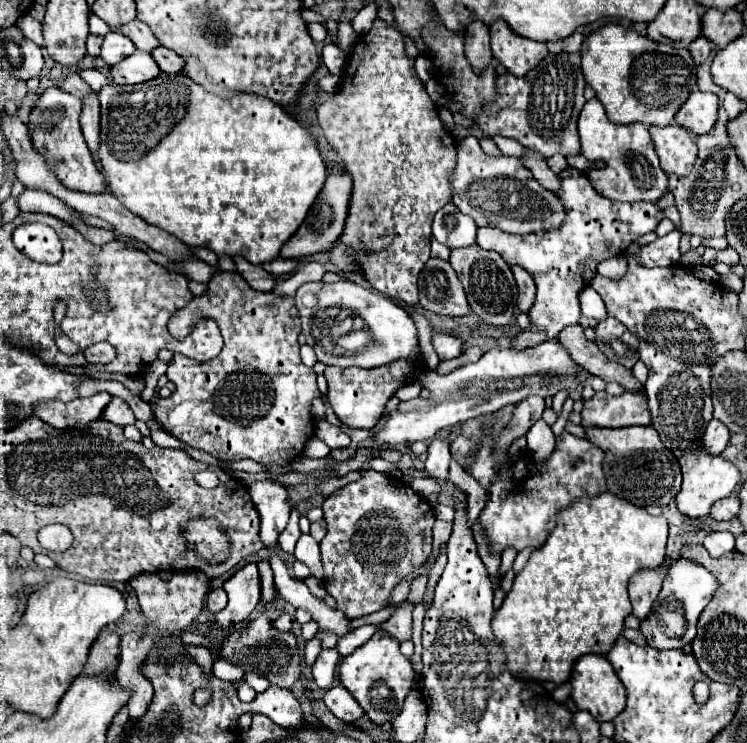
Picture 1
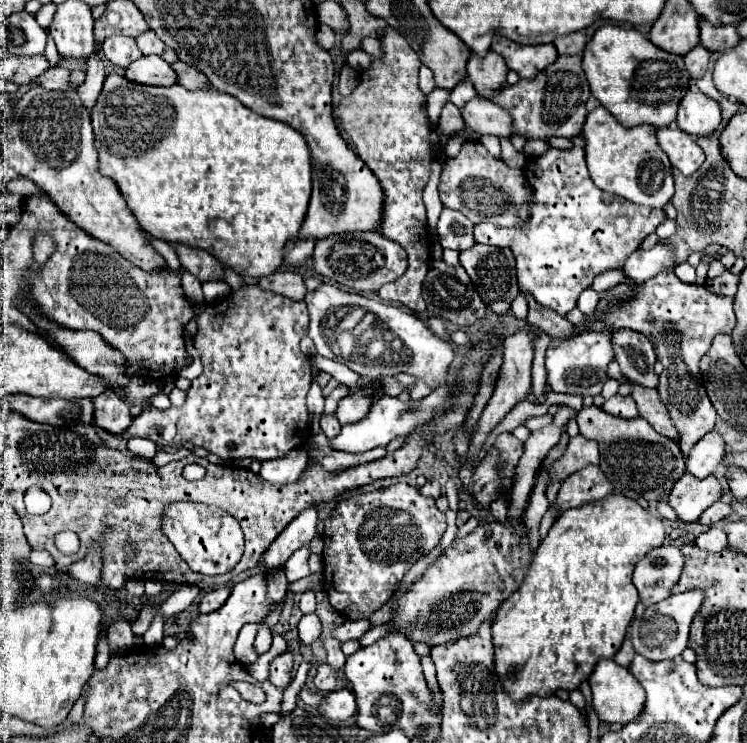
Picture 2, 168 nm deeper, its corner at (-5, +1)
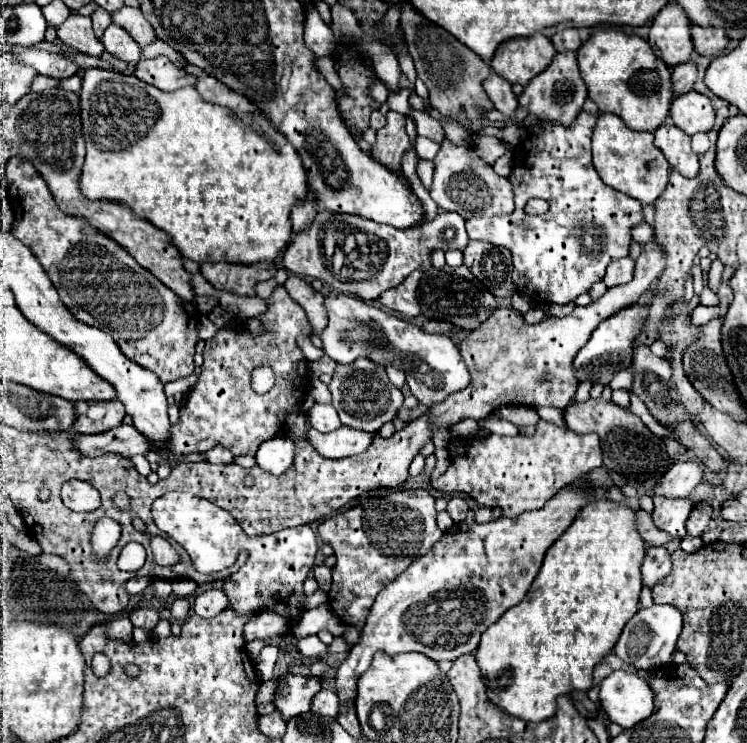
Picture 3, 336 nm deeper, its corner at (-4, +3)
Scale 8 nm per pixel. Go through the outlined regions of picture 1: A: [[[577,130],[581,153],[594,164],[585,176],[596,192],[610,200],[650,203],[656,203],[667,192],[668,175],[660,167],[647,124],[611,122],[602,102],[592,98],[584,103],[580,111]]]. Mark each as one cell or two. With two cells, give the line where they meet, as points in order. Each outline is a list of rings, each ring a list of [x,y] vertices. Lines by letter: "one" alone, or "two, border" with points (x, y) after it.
A: one

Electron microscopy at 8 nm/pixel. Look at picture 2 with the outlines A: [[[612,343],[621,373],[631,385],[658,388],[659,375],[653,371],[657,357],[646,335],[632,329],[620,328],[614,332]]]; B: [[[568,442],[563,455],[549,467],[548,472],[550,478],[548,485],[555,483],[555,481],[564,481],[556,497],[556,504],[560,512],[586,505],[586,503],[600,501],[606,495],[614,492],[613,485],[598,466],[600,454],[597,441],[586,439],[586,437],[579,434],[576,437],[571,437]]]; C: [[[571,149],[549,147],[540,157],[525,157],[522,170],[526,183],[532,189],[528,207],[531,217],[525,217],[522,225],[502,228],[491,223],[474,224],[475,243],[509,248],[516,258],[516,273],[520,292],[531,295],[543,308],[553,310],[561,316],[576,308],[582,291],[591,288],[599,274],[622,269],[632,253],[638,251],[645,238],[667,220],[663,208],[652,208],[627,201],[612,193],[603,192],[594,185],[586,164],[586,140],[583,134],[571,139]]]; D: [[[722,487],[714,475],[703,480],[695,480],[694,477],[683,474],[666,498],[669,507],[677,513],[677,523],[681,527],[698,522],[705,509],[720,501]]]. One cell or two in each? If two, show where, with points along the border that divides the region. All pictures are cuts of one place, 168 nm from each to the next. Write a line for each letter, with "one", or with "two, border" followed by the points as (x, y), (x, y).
A: one
B: two, border (597, 465), (593, 463), (587, 464), (567, 476), (564, 480)
C: one
D: one

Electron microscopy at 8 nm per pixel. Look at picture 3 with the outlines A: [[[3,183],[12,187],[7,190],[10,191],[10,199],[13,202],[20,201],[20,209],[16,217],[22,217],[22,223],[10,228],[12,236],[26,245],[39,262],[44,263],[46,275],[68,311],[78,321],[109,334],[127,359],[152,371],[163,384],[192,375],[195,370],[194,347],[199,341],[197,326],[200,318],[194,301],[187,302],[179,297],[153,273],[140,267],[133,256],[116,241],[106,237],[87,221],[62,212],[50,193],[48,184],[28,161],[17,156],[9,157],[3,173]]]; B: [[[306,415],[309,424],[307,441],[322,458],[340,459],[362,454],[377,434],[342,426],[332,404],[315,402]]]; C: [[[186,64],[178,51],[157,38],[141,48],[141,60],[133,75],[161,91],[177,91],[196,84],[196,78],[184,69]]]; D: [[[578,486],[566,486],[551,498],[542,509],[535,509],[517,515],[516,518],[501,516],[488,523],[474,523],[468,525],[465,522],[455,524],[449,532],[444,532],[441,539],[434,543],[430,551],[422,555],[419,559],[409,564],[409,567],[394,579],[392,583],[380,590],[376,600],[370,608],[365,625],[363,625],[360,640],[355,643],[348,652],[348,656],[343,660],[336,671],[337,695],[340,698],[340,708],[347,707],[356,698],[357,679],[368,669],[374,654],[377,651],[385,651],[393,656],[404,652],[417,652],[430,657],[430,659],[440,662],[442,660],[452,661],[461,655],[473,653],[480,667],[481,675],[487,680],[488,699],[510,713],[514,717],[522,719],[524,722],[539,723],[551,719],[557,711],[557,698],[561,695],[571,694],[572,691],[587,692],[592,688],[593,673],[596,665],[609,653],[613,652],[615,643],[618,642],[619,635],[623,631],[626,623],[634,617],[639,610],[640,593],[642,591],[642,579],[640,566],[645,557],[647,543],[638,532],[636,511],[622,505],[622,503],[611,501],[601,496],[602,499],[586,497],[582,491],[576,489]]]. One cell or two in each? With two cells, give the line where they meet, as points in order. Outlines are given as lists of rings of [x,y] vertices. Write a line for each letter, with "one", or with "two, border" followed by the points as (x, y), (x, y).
A: one
B: two, border (309, 425), (322, 432), (328, 432), (341, 426)
C: two, border (141, 58), (146, 59), (164, 55), (177, 66), (183, 68)
D: two, border (590, 498), (545, 551), (539, 570), (524, 596), (482, 633), (477, 647), (472, 652)

